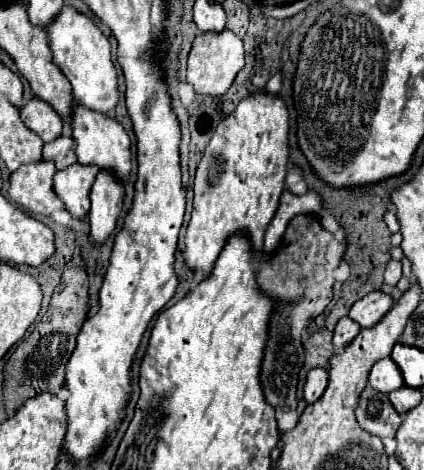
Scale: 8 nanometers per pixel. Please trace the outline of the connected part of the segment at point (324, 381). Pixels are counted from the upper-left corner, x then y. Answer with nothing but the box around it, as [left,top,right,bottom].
[304,368,328,404]

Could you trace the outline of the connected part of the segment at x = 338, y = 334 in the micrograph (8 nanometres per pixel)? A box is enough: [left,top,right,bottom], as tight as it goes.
[332,316,360,350]

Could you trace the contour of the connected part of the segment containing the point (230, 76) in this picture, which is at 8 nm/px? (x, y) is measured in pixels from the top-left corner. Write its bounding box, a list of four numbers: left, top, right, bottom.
[188,28,244,96]

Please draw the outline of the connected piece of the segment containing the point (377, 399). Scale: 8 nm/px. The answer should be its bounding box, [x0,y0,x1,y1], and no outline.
[356,386,402,440]

